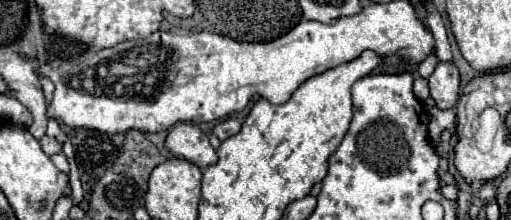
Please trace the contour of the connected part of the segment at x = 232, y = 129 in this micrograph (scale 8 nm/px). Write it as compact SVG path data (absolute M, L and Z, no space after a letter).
M231 117L231 119L223 119L223 121L219 121L219 123L215 125L213 133L215 133L221 141L225 141L225 139L237 135L239 129L241 129L241 123L239 123L235 117Z

